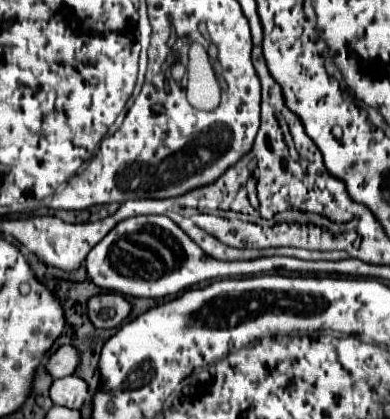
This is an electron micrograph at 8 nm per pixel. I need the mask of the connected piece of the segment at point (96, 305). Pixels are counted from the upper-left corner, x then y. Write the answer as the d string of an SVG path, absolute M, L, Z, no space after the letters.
M99 293L87 301L87 315L97 329L117 327L131 311L131 303L117 293Z

